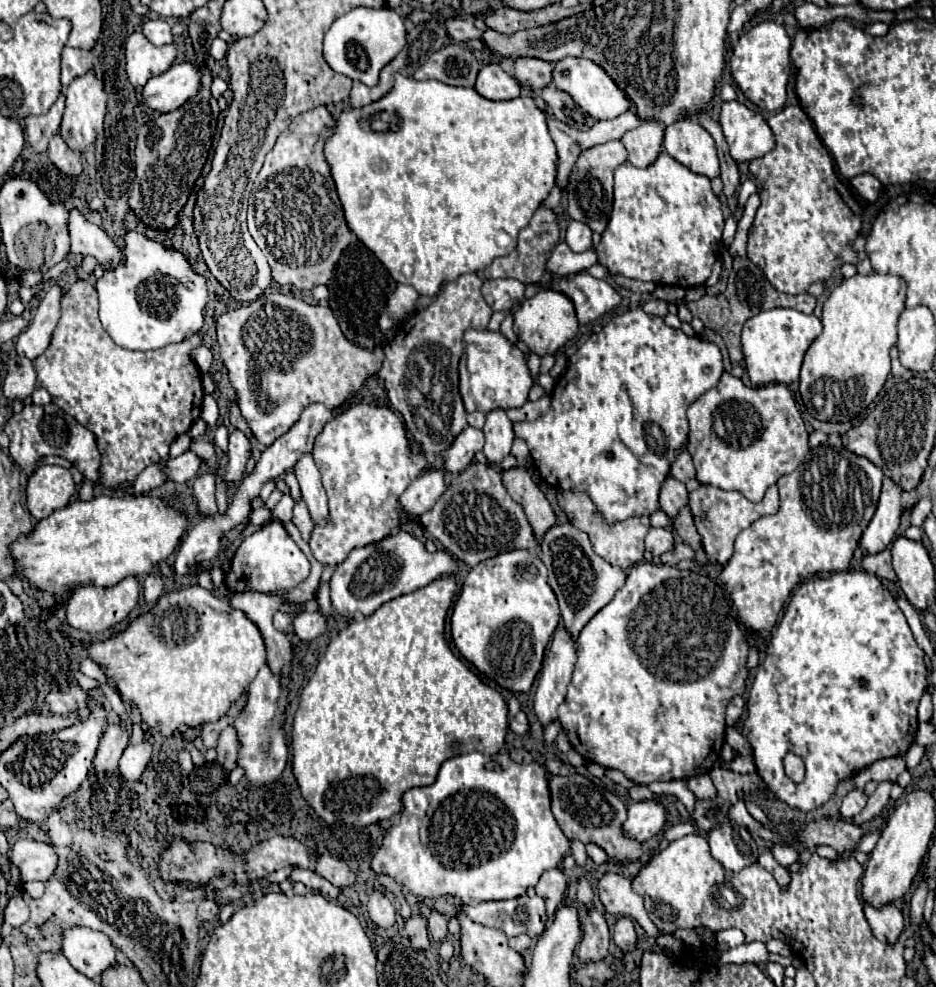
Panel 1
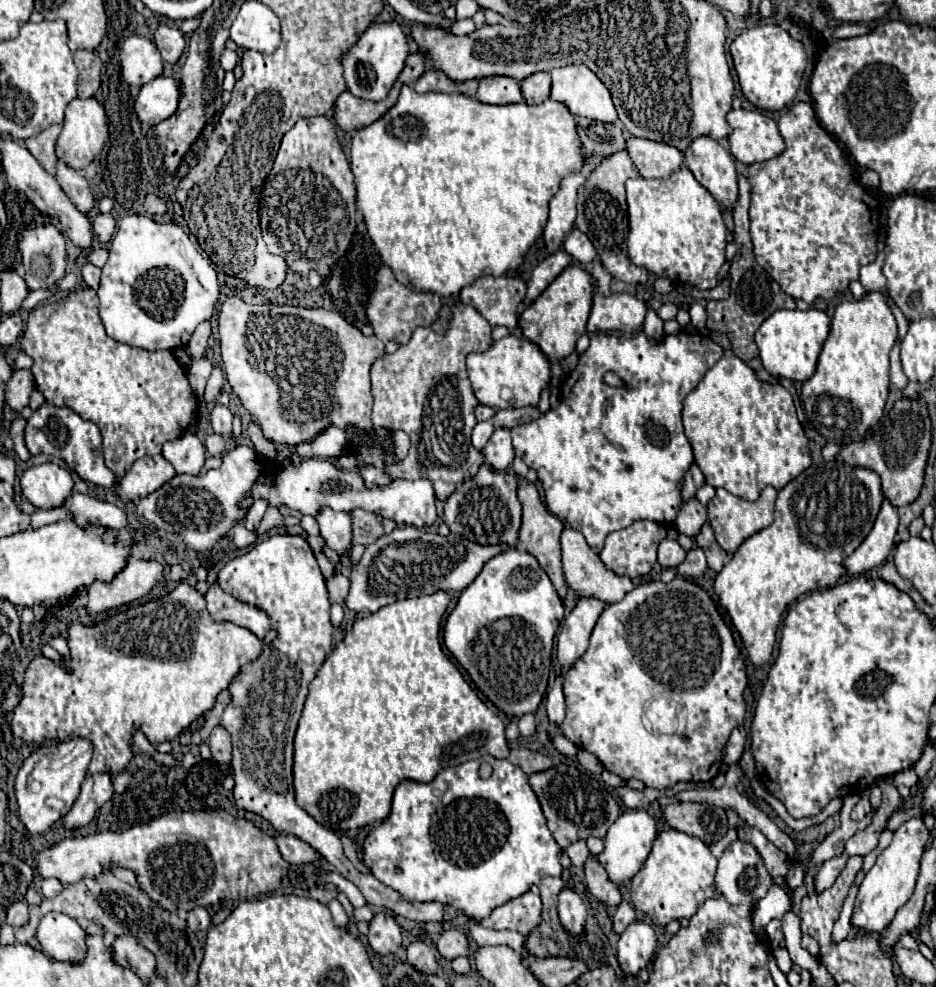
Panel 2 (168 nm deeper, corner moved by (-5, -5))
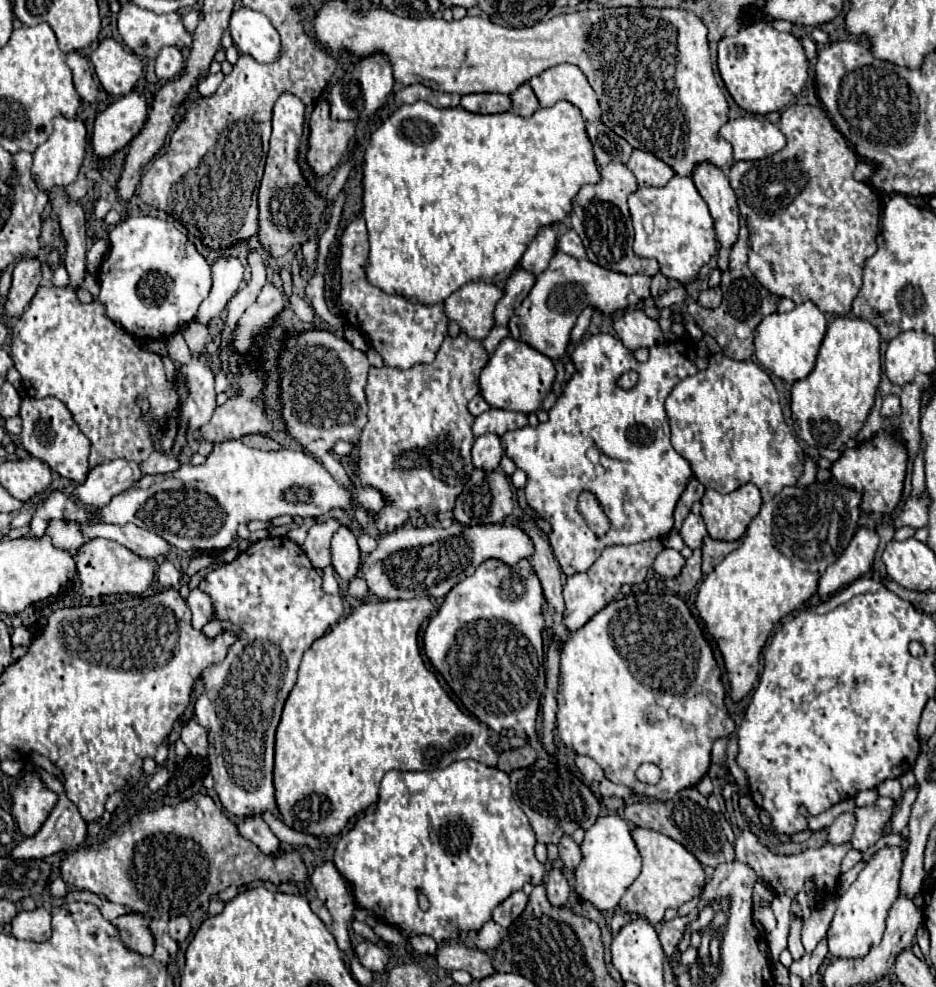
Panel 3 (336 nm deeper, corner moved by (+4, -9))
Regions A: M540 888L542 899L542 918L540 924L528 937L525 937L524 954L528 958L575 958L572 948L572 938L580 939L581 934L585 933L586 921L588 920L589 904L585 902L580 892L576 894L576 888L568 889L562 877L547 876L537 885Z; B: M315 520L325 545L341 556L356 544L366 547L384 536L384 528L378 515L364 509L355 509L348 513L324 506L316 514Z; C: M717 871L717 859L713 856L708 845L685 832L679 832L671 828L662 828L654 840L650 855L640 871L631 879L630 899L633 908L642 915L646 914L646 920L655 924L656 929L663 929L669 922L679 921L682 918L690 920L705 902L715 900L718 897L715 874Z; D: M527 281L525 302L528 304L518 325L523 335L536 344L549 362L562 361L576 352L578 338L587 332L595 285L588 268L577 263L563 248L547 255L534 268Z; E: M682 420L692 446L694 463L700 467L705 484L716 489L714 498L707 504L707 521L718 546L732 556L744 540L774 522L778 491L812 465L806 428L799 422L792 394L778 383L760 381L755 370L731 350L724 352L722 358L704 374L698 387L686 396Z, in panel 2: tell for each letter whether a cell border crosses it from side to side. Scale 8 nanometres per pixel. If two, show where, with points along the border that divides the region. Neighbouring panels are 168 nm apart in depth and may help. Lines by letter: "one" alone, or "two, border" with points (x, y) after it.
A: two, border (565, 887), (557, 896), (556, 911), (562, 927), (572, 937)
B: two, border (349, 512), (350, 529), (351, 546)
C: one
D: two, border (576, 263), (566, 267), (529, 305)
E: two, border (716, 489), (723, 487), (750, 501), (757, 498), (767, 485), (771, 485), (777, 491)

